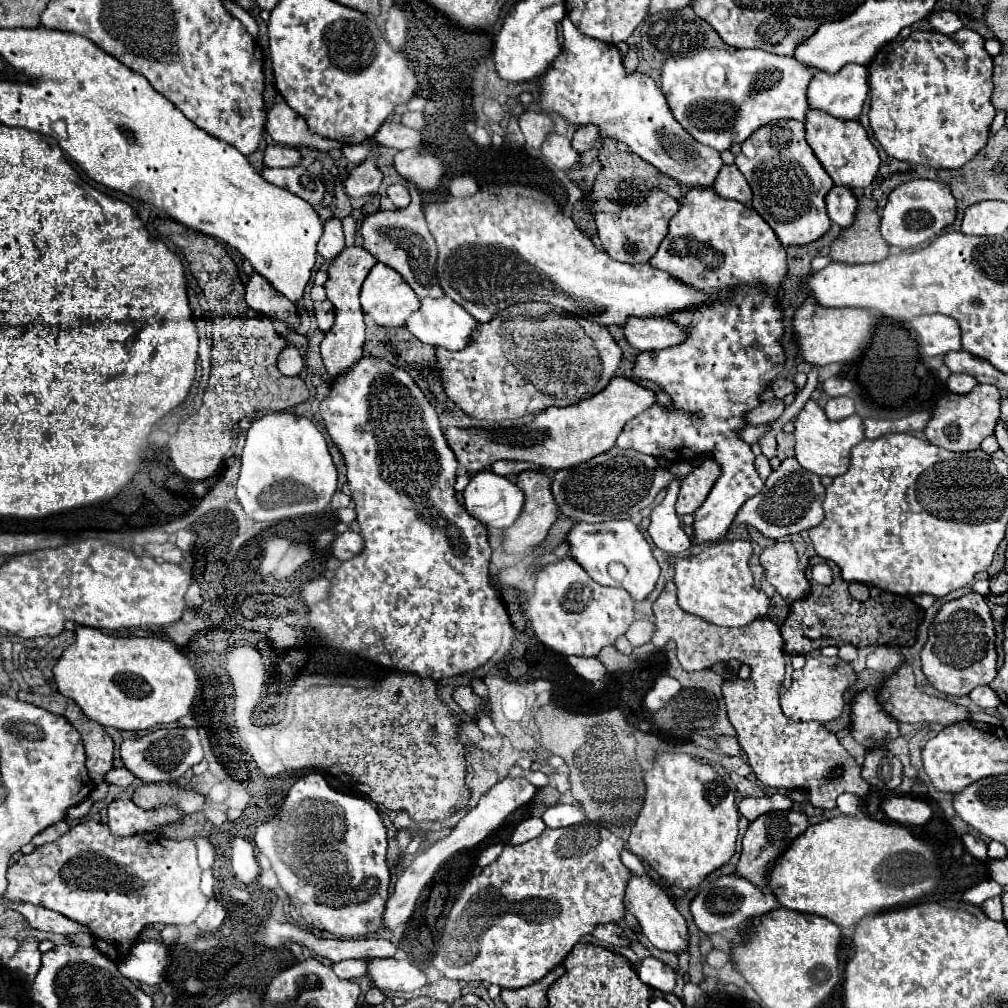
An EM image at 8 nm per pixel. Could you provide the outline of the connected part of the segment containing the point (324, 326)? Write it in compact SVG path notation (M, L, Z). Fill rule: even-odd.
M330 300L324 302L314 302L314 312L316 312L316 320L322 332L328 332L334 324L334 306Z

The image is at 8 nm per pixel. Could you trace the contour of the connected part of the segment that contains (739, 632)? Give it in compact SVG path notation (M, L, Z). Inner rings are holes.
M668 582L654 602L654 626L654 646L662 648L668 640L674 640L678 660L684 670L707 669L716 662L727 662L734 658L752 668L752 676L748 680L724 682L722 690L730 724L738 734L738 742L748 758L750 768L756 772L762 784L786 790L808 790L812 806L822 810L836 808L836 798L842 792L852 792L856 796L868 794L870 788L860 776L860 766L840 746L836 734L826 730L820 722L794 722L782 714L780 686L784 680L786 662L784 640L776 622L770 618L760 618L756 624L748 624L748 628L720 628L708 624L706 620L682 612L676 600L676 588L672 582ZM834 766L844 766L844 774L836 780L828 780L828 772Z

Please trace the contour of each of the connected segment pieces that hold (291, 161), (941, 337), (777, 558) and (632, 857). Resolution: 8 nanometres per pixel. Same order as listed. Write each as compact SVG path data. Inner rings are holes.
M268 144L264 150L264 166L268 168L286 168L286 166L296 166L300 164L300 154L298 150L290 146L280 146L280 144Z
M930 314L914 318L912 328L918 334L920 350L924 354L946 354L960 350L960 326L954 318L944 314Z
M774 542L764 548L760 564L766 570L768 582L782 594L784 600L794 602L808 596L810 582L806 580L804 570L798 568L798 556L790 542Z
M624 850L622 860L624 860L624 864L626 864L630 870L634 870L634 874L648 874L648 870L646 870L644 862L642 862L642 860L640 860L636 854L632 854L632 852Z

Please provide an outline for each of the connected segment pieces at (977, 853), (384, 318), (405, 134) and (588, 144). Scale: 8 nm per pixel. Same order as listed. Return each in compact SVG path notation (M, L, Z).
M964 834L964 836L962 836L962 840L964 840L964 844L966 844L968 852L970 852L974 858L978 858L978 860L986 860L986 858L988 858L988 856L986 856L988 846L986 846L986 842L984 842L984 840L980 840L980 838L972 836L972 834Z
M376 262L376 266L366 276L366 280L362 284L362 292L360 292L360 302L362 302L364 314L386 328L402 326L408 320L408 316L412 316L412 312L416 312L416 308L420 308L420 300L414 294L414 290L404 282L404 278L396 270L392 270L390 266L386 266L382 262Z
M392 120L384 122L374 138L382 146L392 146L392 148L398 148L398 150L416 148L420 144L420 134L416 130L400 124L400 122L392 122Z
M584 126L584 128L578 128L574 138L572 138L572 148L576 152L586 152L594 146L594 142L600 140L600 136L596 136L596 128L592 126Z

